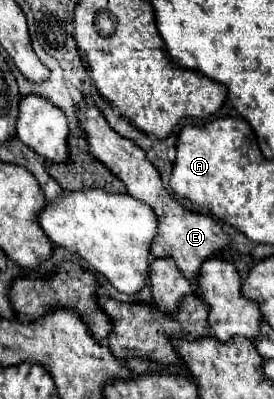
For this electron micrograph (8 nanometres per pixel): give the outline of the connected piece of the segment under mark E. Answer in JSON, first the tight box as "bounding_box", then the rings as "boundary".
{"bounding_box":[78,98,232,282],"boundary":[[[86,98],[86,110],[80,110],[78,118],[86,132],[90,152],[124,182],[130,196],[134,196],[140,202],[146,202],[156,212],[160,230],[158,230],[156,240],[152,242],[152,256],[154,258],[172,258],[176,262],[176,266],[182,270],[182,274],[190,282],[194,282],[198,278],[202,264],[208,258],[220,256],[220,252],[224,250],[224,246],[228,246],[232,242],[232,238],[210,216],[188,210],[182,204],[178,204],[176,200],[172,200],[172,196],[162,186],[158,170],[146,158],[144,150],[136,142],[116,134],[112,130],[112,126],[108,126],[108,120],[104,118],[104,114],[100,114],[100,108],[94,104],[92,98]]]}

